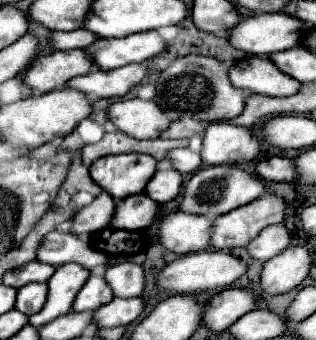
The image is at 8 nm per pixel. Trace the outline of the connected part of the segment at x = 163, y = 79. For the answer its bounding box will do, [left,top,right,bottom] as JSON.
[155,56,251,122]

